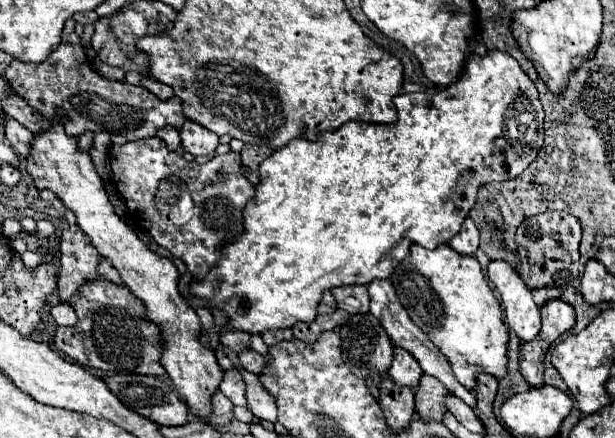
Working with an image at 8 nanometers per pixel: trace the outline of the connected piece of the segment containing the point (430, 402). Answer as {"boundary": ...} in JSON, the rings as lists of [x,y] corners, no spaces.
{"boundary":[[[424,375],[418,389],[416,389],[416,413],[420,419],[426,421],[442,421],[442,415],[446,413],[444,407],[444,397],[450,395],[438,379]]]}

